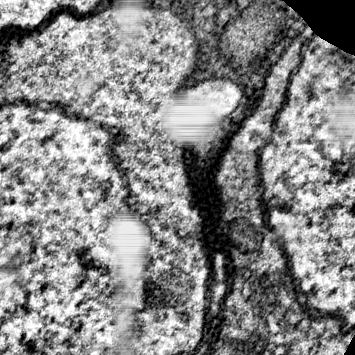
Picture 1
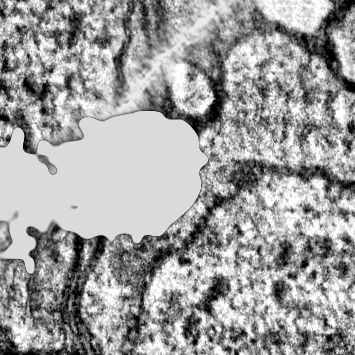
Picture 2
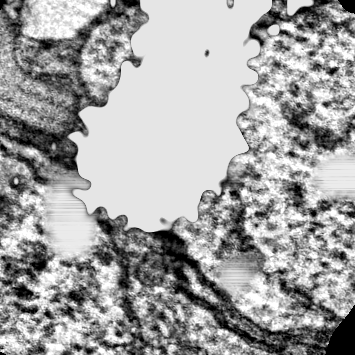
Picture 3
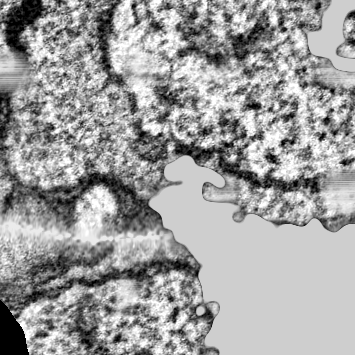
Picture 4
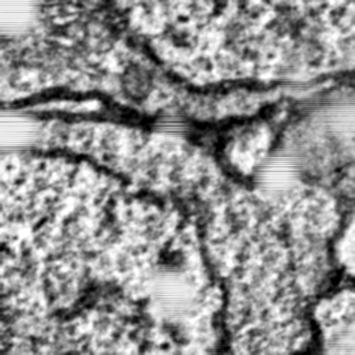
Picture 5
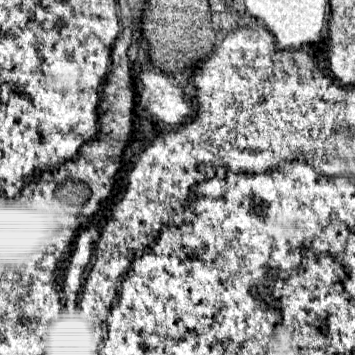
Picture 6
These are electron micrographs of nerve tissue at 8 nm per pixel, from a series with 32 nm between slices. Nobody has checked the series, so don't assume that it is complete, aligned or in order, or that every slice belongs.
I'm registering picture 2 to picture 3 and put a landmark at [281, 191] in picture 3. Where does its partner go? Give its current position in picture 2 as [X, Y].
[213, 272]

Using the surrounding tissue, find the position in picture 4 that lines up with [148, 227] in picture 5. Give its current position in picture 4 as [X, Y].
[190, 125]

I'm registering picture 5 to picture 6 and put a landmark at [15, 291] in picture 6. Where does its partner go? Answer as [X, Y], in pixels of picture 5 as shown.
[25, 51]

